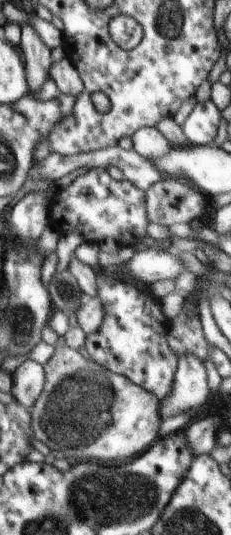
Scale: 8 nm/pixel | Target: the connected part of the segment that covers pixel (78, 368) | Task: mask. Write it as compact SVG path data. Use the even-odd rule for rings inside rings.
M56 346L55 353L43 366L44 389L34 404L31 425L34 437L47 448L65 454L68 461L83 457L99 457L99 461L127 461L138 457L139 451L150 450L151 443L159 435L161 415L159 415L159 399L145 388L139 387L126 376L111 372L102 364L96 363L79 350L68 346Z

